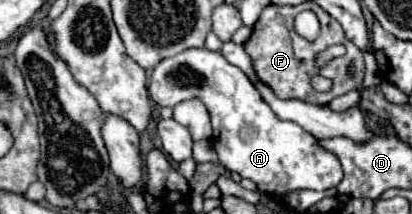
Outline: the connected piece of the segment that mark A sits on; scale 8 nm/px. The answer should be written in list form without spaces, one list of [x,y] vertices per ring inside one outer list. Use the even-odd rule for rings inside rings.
[[[185,49],[175,57],[163,59],[151,73],[149,97],[161,107],[175,107],[181,101],[199,97],[209,109],[213,137],[223,147],[215,147],[221,165],[241,177],[251,179],[265,195],[285,195],[295,189],[331,189],[343,179],[339,159],[317,147],[311,133],[293,121],[281,121],[261,99],[247,75],[231,65],[221,53],[209,49]]]

